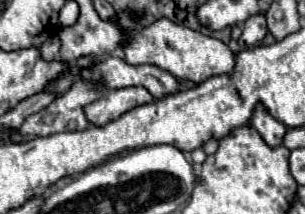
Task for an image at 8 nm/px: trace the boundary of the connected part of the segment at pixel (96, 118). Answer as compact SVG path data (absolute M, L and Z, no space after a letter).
M142 86L106 90L104 96L106 98L100 98L84 108L86 120L94 126L108 124L110 120L116 120L118 116L126 114L130 108L136 108L136 106L142 106L142 104L148 104L150 100L154 100L152 94Z

